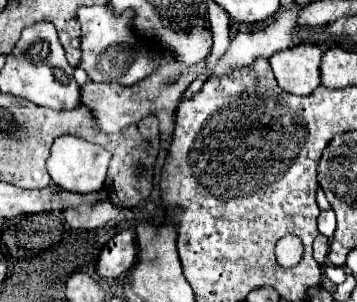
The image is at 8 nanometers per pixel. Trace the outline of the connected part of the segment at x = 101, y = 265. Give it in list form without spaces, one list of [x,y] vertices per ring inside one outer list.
[[[124,229],[116,233],[100,251],[96,261],[96,273],[104,279],[116,279],[136,263],[134,231]]]

